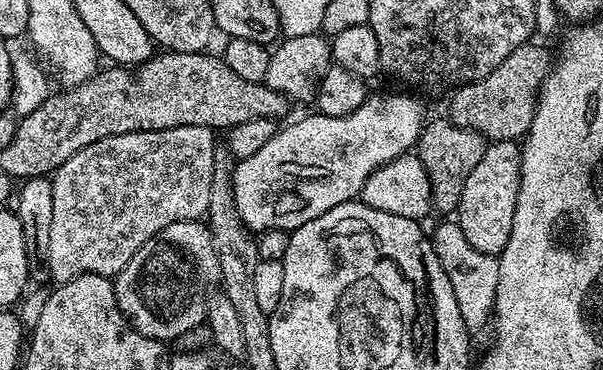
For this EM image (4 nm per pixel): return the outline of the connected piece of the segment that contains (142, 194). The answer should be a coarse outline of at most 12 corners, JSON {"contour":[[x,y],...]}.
{"contour":[[215,132],[104,137],[50,179],[55,284],[201,220]]}

